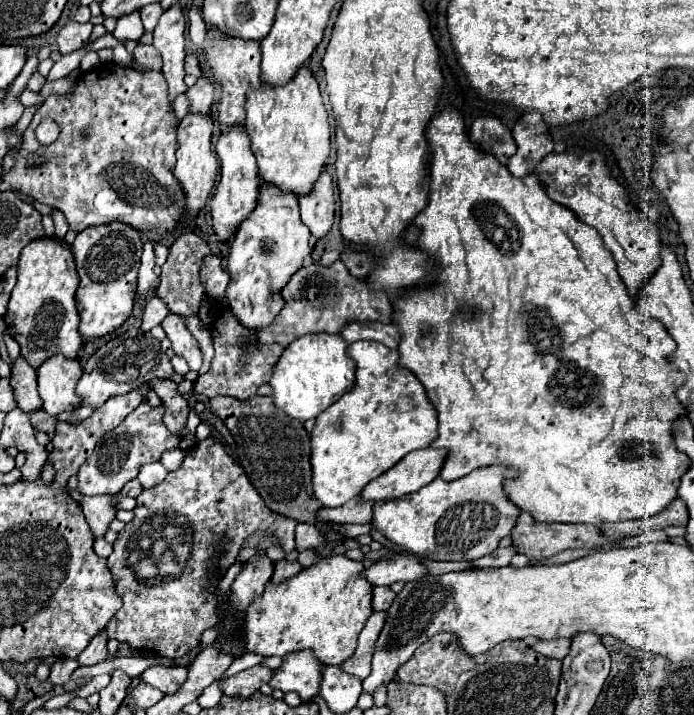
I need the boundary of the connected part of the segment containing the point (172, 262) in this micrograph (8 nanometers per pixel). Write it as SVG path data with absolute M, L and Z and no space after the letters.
M183 233L169 247L169 257L167 257L165 265L161 267L161 277L159 277L161 283L157 289L157 297L161 297L167 303L171 313L185 317L185 315L193 315L199 311L199 305L203 299L203 287L199 281L199 267L201 267L201 259L209 253L211 253L211 249L209 249L207 241L203 241L197 233Z

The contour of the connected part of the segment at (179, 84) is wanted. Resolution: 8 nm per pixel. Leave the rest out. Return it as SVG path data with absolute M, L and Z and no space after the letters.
M171 5L167 11L163 11L155 31L153 31L153 47L163 57L163 75L169 85L169 101L173 103L177 95L187 91L187 85L183 83L185 71L183 71L183 59L185 59L185 17L181 13L179 5Z

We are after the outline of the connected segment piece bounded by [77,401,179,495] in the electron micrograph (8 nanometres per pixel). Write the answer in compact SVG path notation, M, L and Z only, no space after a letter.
M141 401L135 411L131 411L117 427L113 435L117 435L117 441L101 441L97 443L91 457L85 459L85 463L79 467L77 479L79 487L77 491L83 495L101 495L101 493L117 493L127 481L135 479L139 469L147 463L155 463L161 459L161 455L169 449L175 449L179 445L179 437L169 435L169 429L163 423L165 405L151 407L147 401Z

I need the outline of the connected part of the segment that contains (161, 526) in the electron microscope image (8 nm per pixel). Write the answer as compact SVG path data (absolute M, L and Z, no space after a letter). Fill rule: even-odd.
M211 439L193 445L191 453L185 457L183 465L177 471L171 471L157 487L143 491L137 497L137 507L133 513L133 521L127 523L119 533L113 545L113 553L107 559L109 569L113 571L117 593L123 597L123 607L107 623L105 631L111 639L127 641L135 649L151 649L173 659L185 655L189 647L199 645L201 633L219 623L217 599L213 597L217 579L213 579L213 575L221 577L235 563L239 551L251 535L267 533L277 537L277 543L285 553L293 551L295 547L297 521L271 511L249 483L245 471L225 451L225 447L219 441ZM155 553L171 553L171 557L165 561L165 565L155 565L151 563Z

